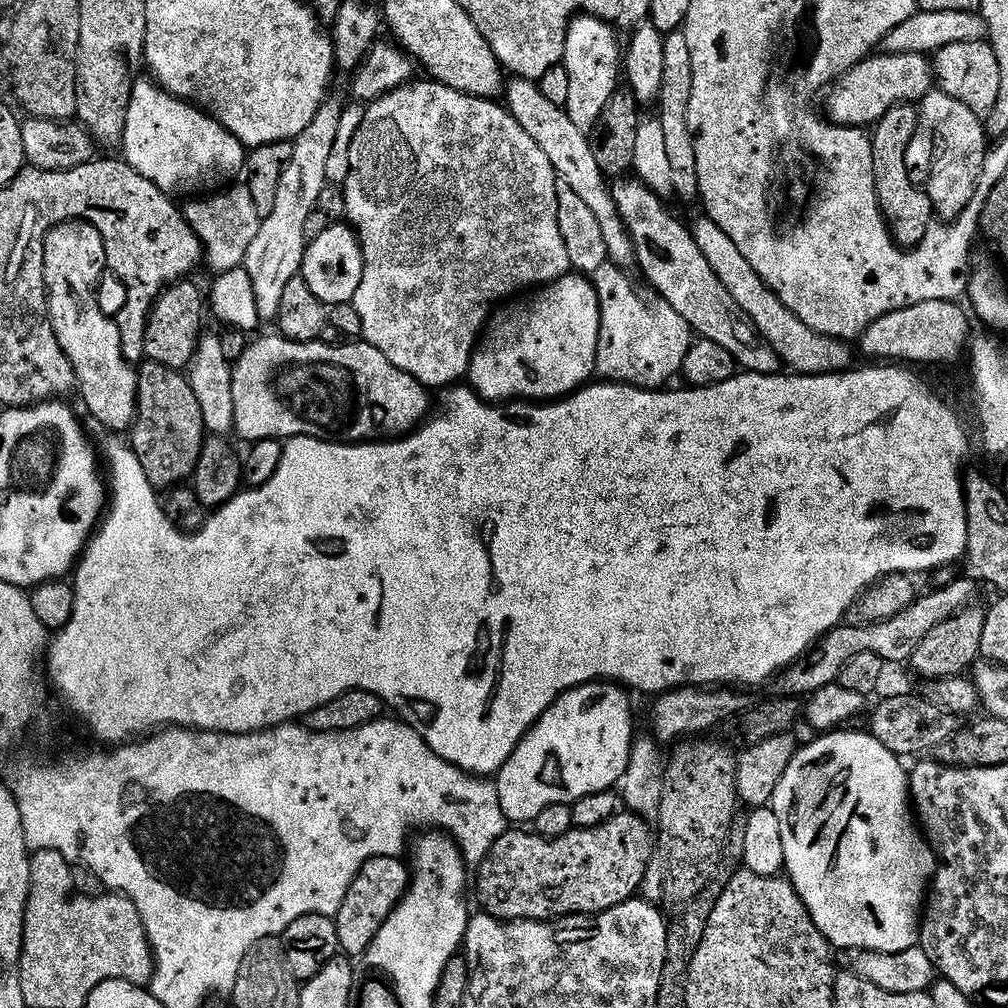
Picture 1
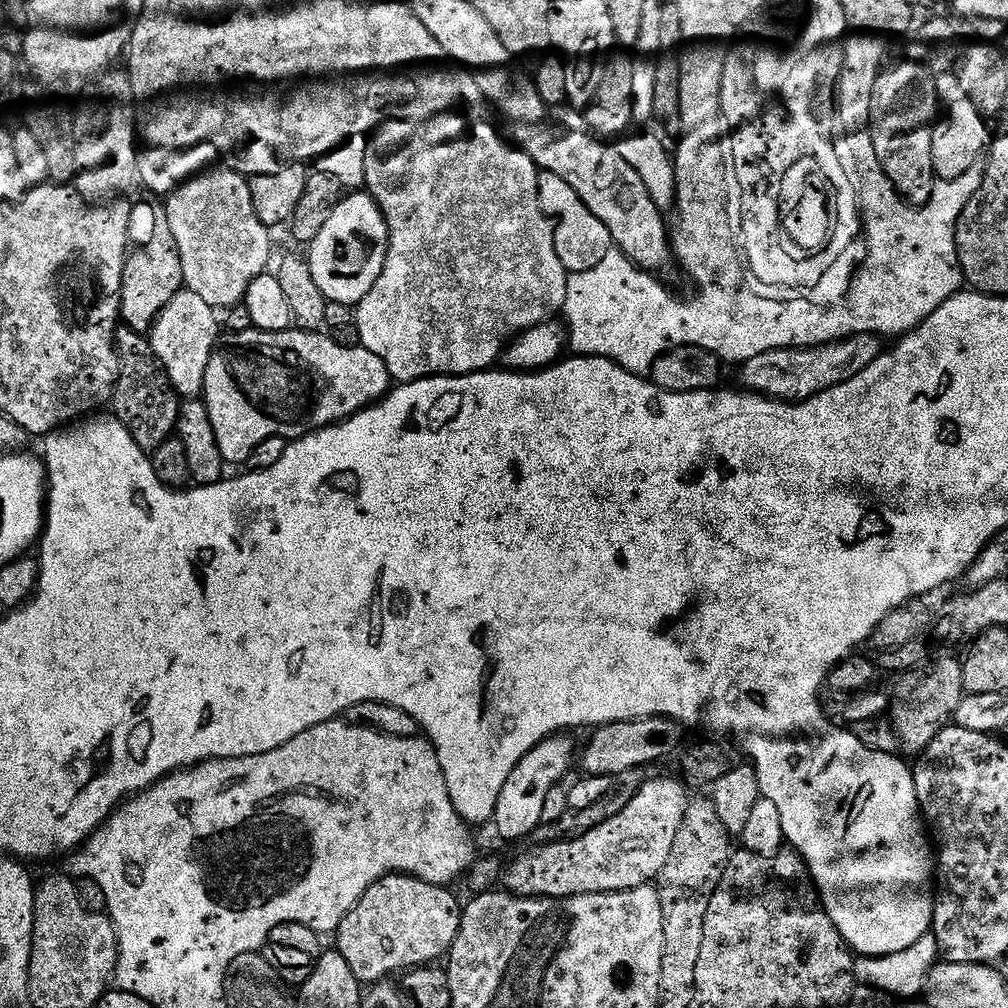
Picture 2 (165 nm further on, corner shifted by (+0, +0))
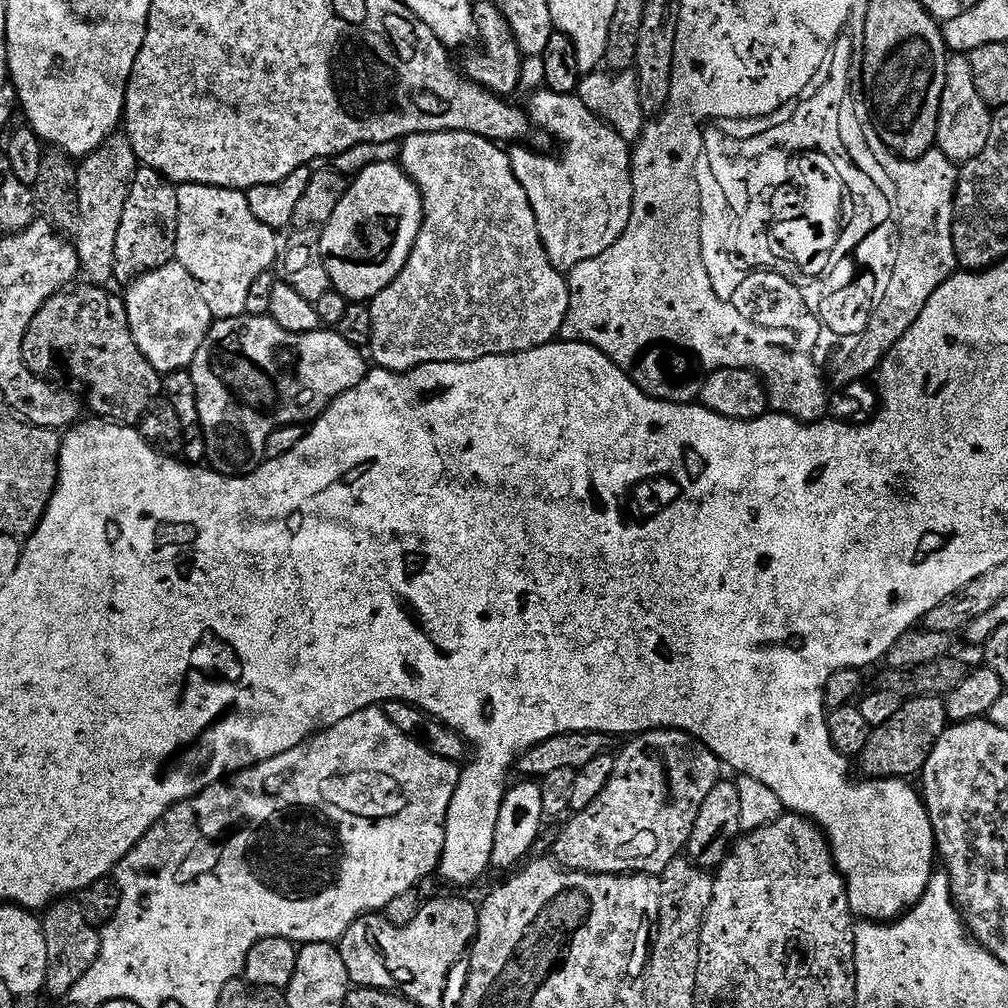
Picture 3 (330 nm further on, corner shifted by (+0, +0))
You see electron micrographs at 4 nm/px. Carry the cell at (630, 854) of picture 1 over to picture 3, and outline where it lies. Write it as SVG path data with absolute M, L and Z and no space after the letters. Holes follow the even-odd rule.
M657 728L655 732L641 732L631 737L625 744L628 745L618 752L614 774L610 778L610 782L606 782L606 788L602 790L602 794L598 794L598 798L594 798L594 802L590 802L590 806L586 806L586 810L575 813L571 817L573 820L555 837L554 859L561 868L568 868L572 872L589 872L599 876L643 874L659 877L660 873L666 870L666 866L670 866L670 862L677 859L687 849L688 839L694 830L694 822L698 818L698 810L702 810L702 802L706 802L706 794L710 794L710 790L714 790L714 786L719 784L722 779L720 760L703 742L696 740L690 734L678 732L675 728Z

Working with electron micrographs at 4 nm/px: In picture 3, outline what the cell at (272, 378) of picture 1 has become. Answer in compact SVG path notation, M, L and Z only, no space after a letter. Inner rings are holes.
M235 316L216 320L206 334L190 369L198 390L198 418L204 431L207 467L221 476L248 476L259 470L266 457L266 438L291 424L315 422L346 390L354 390L370 371L365 353L350 346L335 330L294 334L282 330L266 316Z

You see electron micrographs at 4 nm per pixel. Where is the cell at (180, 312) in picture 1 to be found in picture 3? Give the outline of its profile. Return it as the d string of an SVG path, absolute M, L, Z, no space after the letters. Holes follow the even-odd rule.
M137 167L136 177L130 186L130 198L126 198L126 210L122 210L122 222L118 226L118 242L114 242L114 277L117 281L131 282L148 272L173 263L176 259L176 231L178 230L177 185L152 168Z

